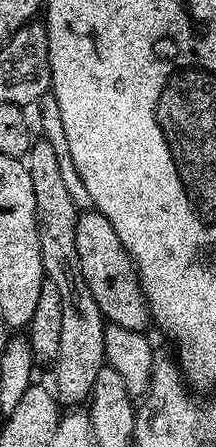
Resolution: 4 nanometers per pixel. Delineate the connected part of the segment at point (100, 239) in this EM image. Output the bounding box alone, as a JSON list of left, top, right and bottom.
[74,211,150,330]

